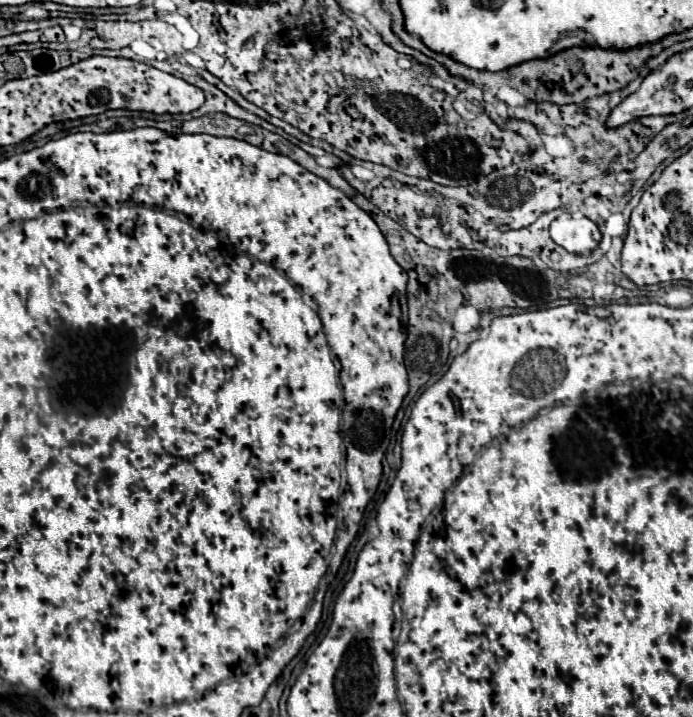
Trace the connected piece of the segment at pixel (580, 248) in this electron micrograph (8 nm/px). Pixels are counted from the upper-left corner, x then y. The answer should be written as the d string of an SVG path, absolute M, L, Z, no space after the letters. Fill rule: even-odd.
M573 215L559 217L551 223L549 233L557 245L567 249L569 253L579 255L593 251L601 241L597 225L587 217L573 217Z

